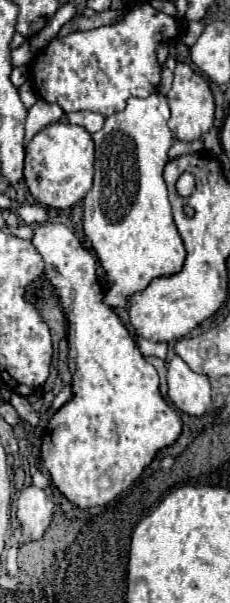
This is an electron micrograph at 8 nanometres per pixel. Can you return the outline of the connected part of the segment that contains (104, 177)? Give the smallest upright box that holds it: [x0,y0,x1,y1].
[83,96,187,310]

